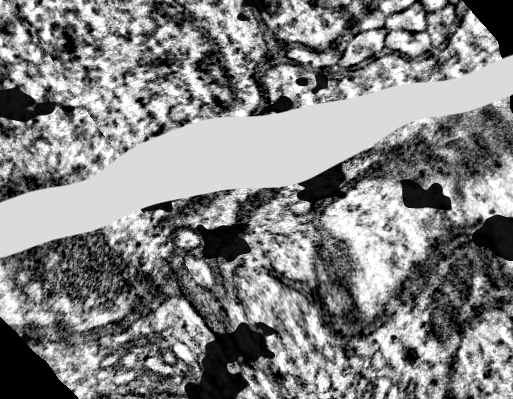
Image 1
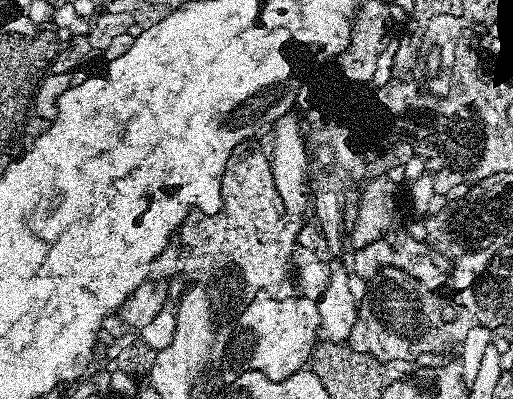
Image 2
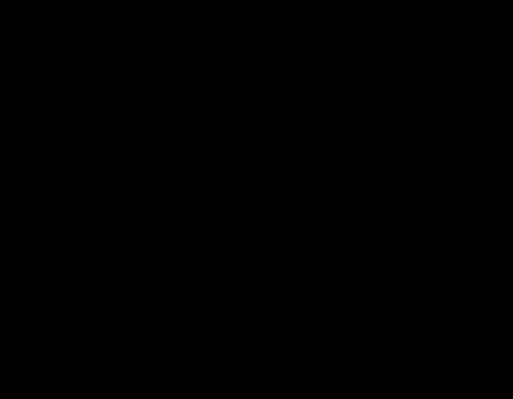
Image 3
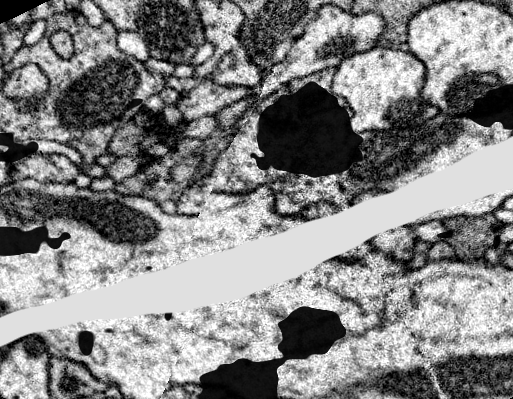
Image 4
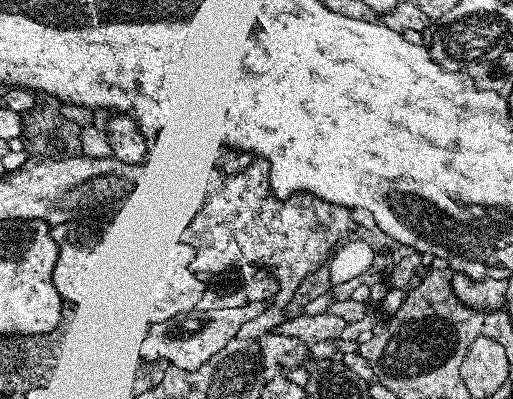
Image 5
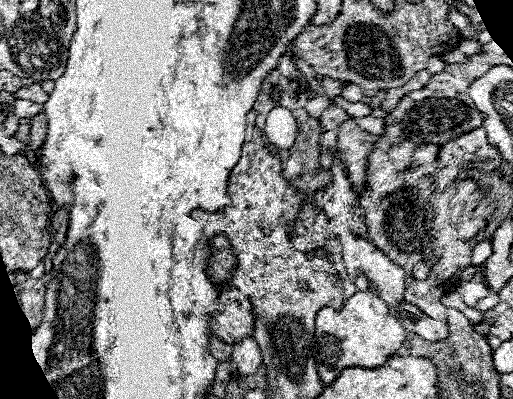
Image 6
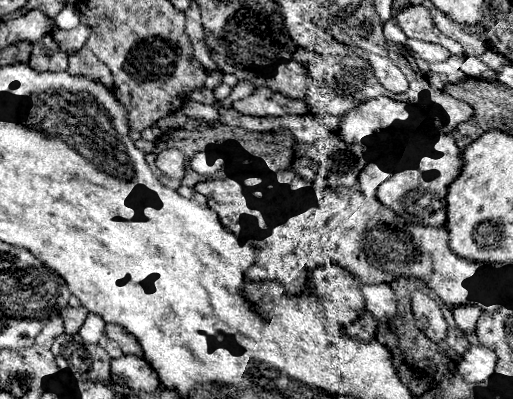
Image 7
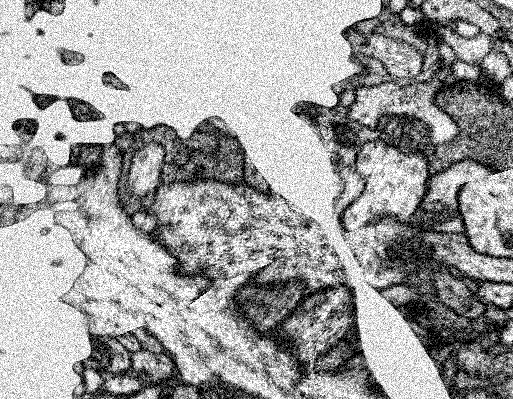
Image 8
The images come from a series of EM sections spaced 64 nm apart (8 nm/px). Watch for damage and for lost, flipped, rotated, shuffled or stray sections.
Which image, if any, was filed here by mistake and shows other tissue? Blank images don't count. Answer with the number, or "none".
1

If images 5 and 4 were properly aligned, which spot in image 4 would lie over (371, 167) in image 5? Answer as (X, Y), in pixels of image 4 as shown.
(162, 249)

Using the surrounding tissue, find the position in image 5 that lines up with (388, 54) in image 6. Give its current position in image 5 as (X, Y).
(419, 361)

